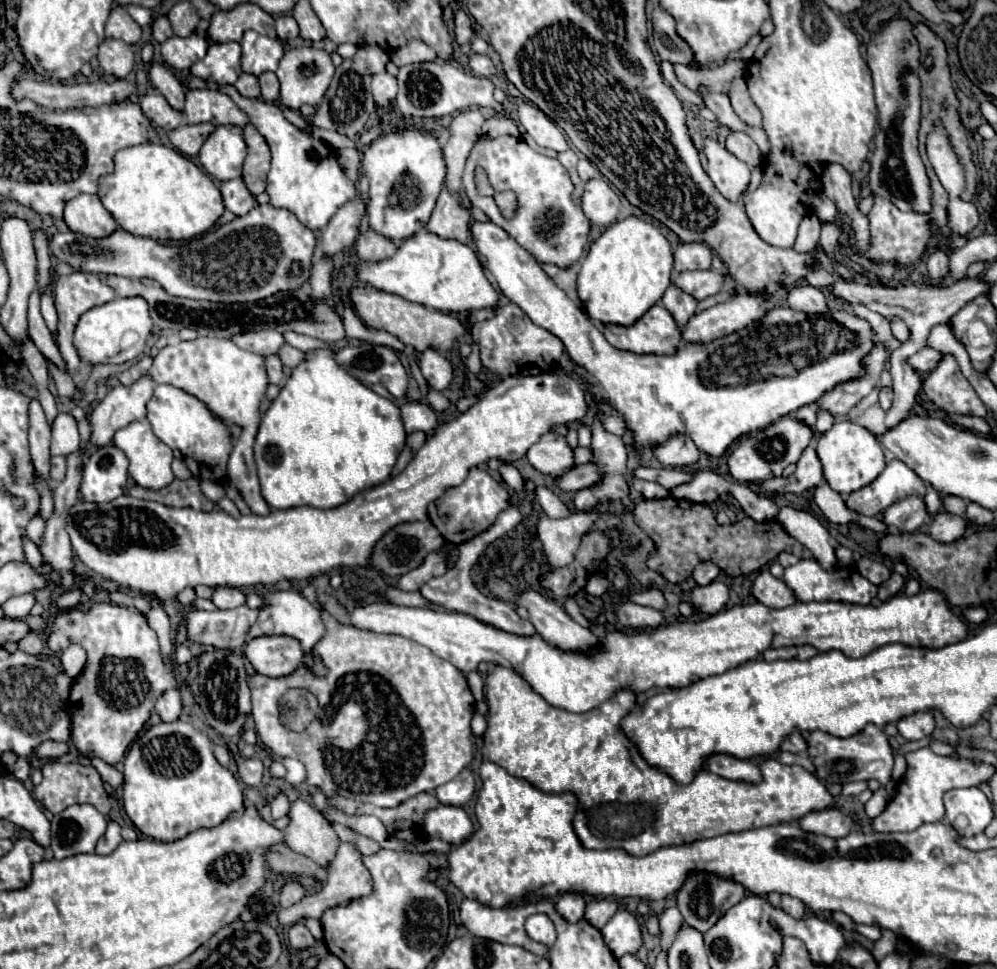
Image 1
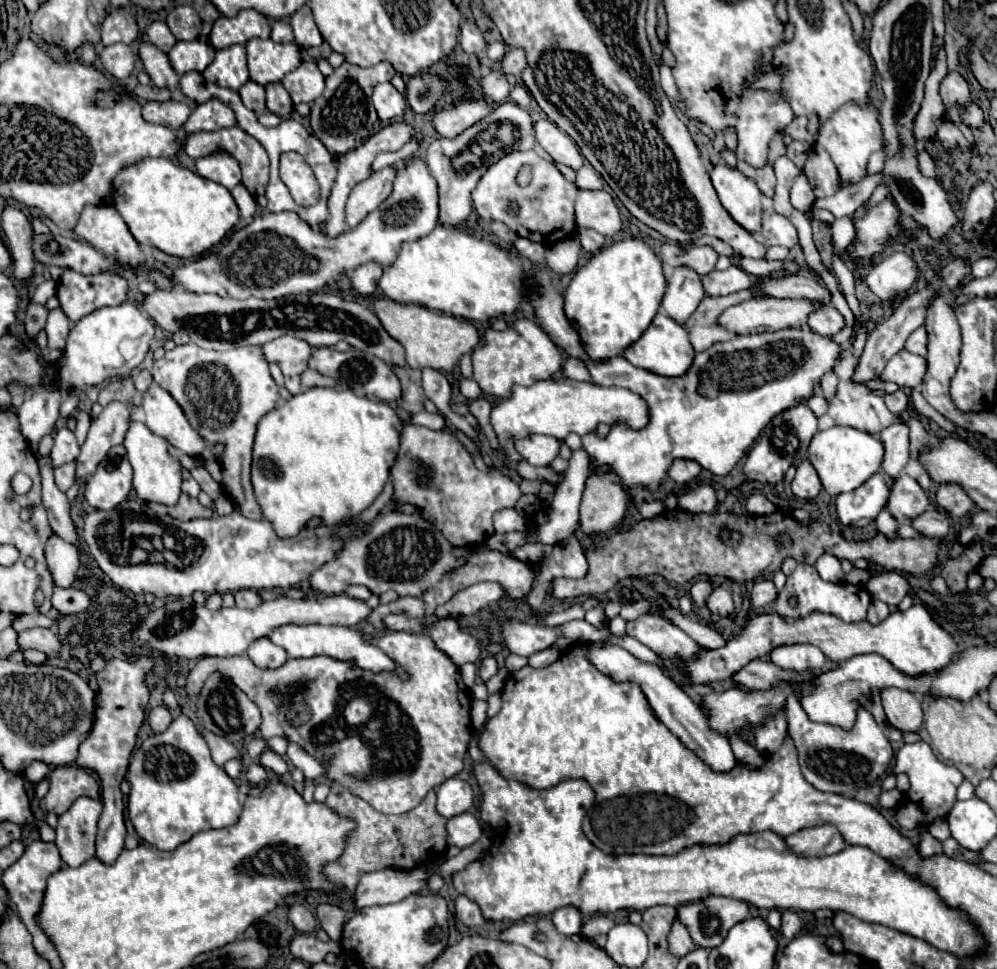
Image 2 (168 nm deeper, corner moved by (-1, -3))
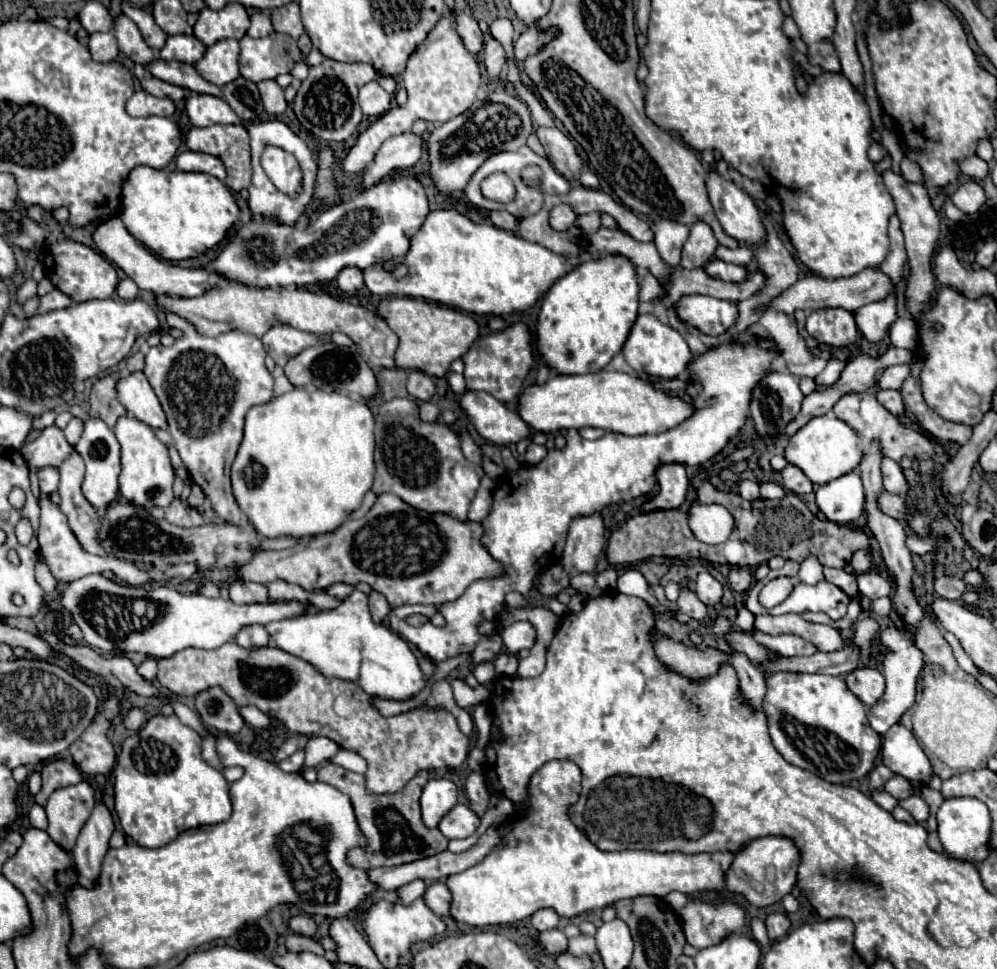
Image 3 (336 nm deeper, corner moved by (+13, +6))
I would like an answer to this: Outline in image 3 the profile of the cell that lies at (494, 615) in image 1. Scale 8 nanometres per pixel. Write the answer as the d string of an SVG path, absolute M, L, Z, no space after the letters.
M517 621L509 625L509 629L503 629L501 639L507 651L519 653L521 649L531 649L531 645L535 643L535 629L527 621Z

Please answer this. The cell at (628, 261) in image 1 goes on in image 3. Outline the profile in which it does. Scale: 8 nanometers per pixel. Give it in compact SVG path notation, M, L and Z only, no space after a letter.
M607 253L601 257L587 259L579 263L571 273L559 277L543 297L539 323L537 323L537 347L545 359L545 363L559 373L589 373L603 369L615 353L621 351L631 325L637 319L639 309L639 281L635 273L635 265L625 255Z

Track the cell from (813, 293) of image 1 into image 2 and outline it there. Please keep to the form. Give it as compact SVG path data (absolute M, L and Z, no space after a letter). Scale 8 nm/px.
M829 304L815 310L807 322L809 322L809 328L821 336L835 336L839 330L845 328L845 318Z

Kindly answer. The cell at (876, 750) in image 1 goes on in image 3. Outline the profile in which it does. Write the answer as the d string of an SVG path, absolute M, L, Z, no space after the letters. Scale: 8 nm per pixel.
M801 673L771 675L767 679L763 711L775 749L791 765L841 785L861 779L873 769L881 749L881 737L871 729L863 703L849 691L843 677Z

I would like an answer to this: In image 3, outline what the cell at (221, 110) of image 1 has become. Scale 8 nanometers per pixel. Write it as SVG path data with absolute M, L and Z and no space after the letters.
M191 93L187 99L187 115L193 127L209 127L215 123L239 123L237 113L223 101L213 95Z

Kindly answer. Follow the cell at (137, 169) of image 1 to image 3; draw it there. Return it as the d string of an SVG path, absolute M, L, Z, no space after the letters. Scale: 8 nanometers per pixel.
M137 165L121 185L119 217L127 231L153 253L167 261L179 261L219 245L227 229L239 221L239 207L229 189L211 175Z

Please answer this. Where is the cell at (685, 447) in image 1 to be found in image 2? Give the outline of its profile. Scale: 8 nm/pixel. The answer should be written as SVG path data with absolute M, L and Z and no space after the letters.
M675 460L673 466L669 468L669 478L675 480L677 484L689 484L693 482L701 472L701 466L691 460Z

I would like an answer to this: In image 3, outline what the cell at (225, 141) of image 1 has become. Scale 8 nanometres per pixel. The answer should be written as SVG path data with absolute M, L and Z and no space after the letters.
M183 151L177 155L175 163L179 171L201 171L201 173L217 177L219 181L225 181L225 165L219 157L213 157L207 153Z

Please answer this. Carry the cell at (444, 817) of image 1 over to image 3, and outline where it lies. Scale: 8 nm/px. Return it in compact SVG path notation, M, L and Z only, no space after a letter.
M455 805L439 823L439 831L447 839L465 839L479 827L479 817L467 805Z

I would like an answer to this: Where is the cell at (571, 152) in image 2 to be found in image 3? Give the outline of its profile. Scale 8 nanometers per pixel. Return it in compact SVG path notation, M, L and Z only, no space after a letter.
M537 127L535 135L539 137L547 159L553 167L569 181L577 181L581 171L581 159L573 141L559 127Z

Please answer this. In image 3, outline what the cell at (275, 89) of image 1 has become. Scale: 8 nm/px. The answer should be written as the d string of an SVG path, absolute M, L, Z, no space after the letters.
M261 81L257 83L263 107L269 115L281 115L287 109L287 101L283 97L283 89L275 81Z

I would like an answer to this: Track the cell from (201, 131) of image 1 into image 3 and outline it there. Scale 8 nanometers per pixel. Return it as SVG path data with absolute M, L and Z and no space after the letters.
M209 125L193 127L185 145L191 151L201 151L219 157L229 173L227 187L241 191L251 185L251 149L245 127L239 125Z

